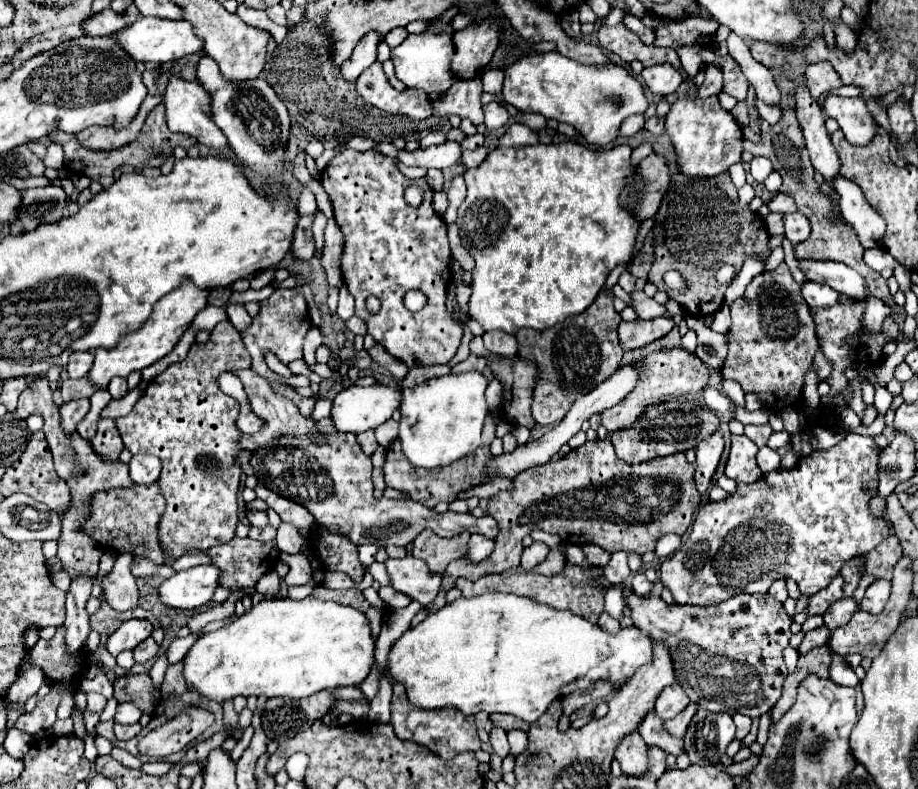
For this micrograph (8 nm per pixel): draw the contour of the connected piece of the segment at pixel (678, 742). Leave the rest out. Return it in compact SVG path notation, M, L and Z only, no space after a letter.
M647 713L647 717L643 717L643 721L639 723L637 731L643 735L647 745L657 745L673 755L679 755L683 751L683 739L671 737L663 729L663 721L655 713Z

